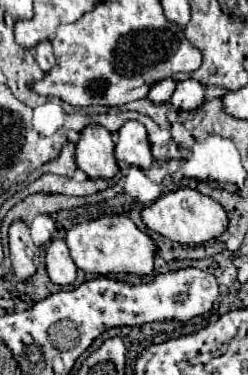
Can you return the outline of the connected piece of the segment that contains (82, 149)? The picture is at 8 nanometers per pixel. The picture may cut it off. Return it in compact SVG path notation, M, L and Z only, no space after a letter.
M90 125L80 133L80 141L76 143L76 165L90 179L116 177L118 163L114 157L114 141L104 127Z

